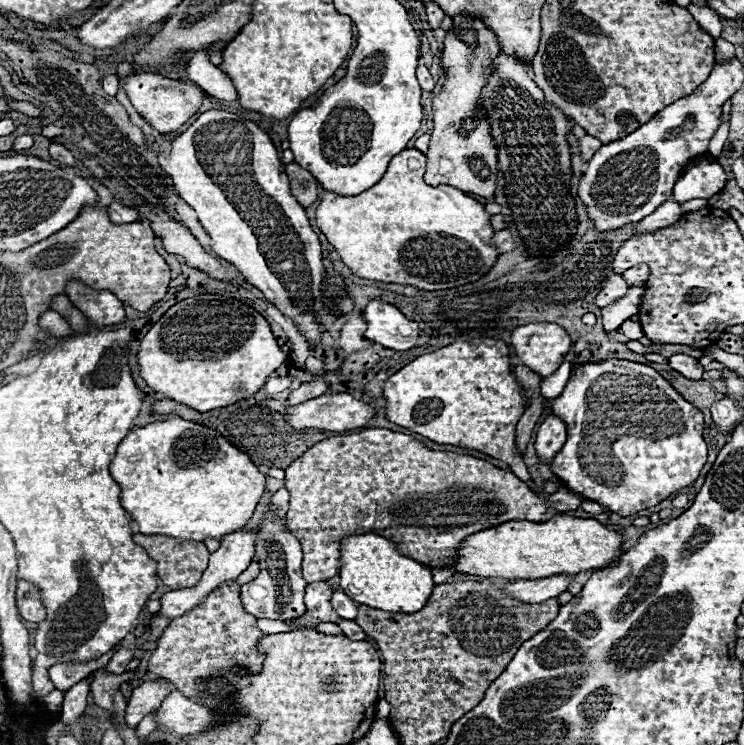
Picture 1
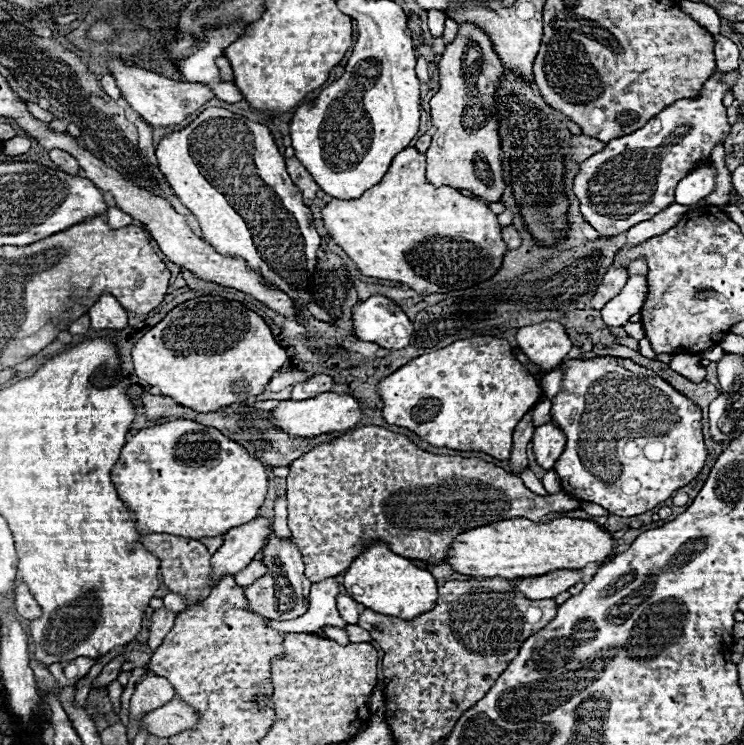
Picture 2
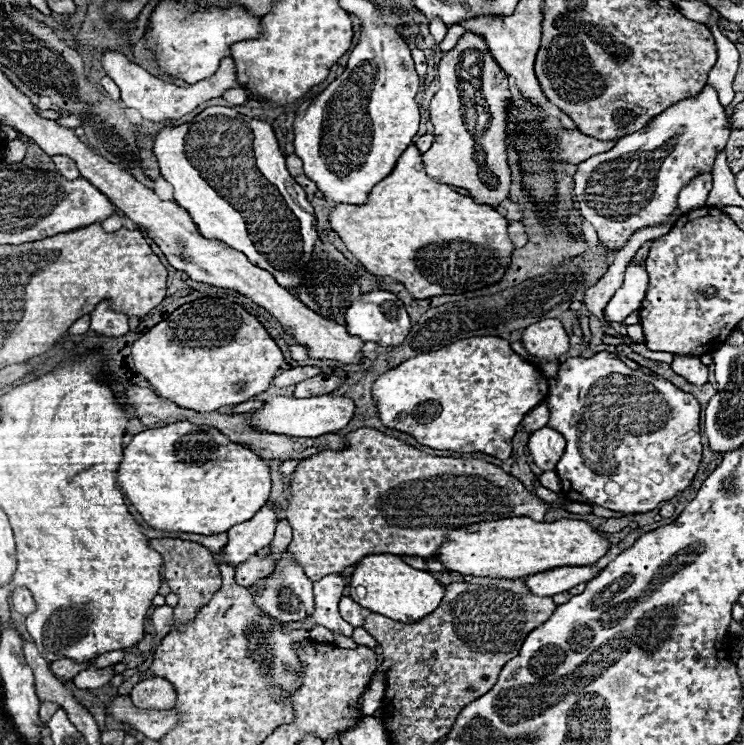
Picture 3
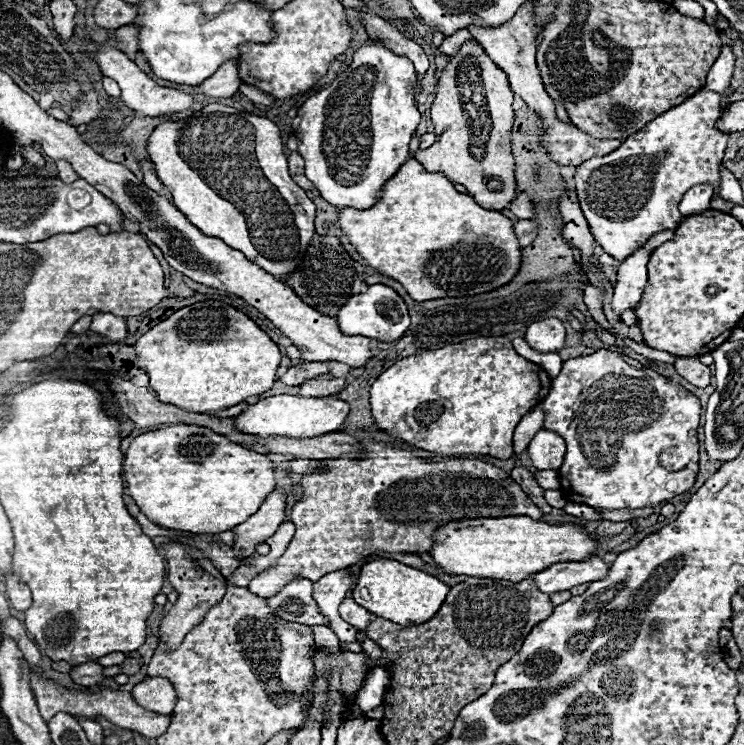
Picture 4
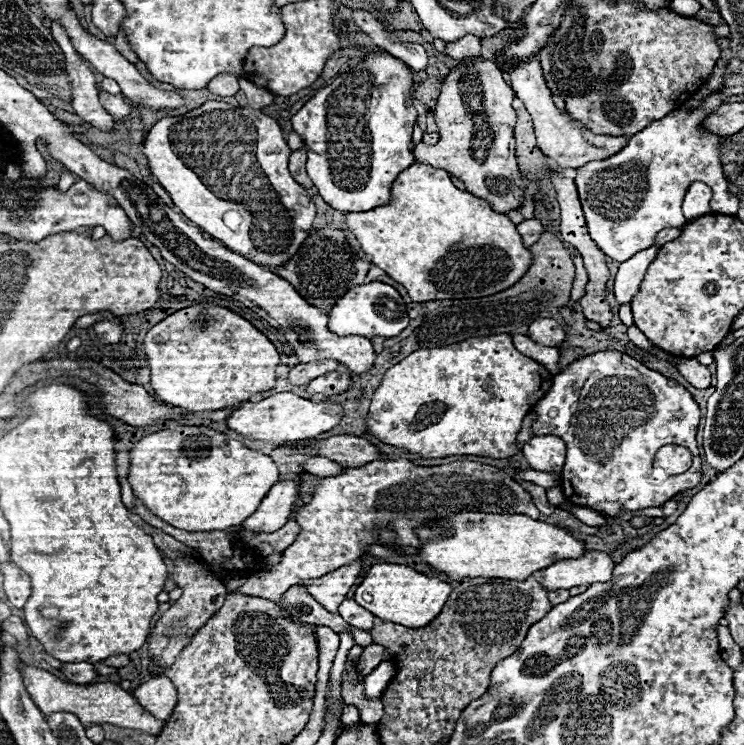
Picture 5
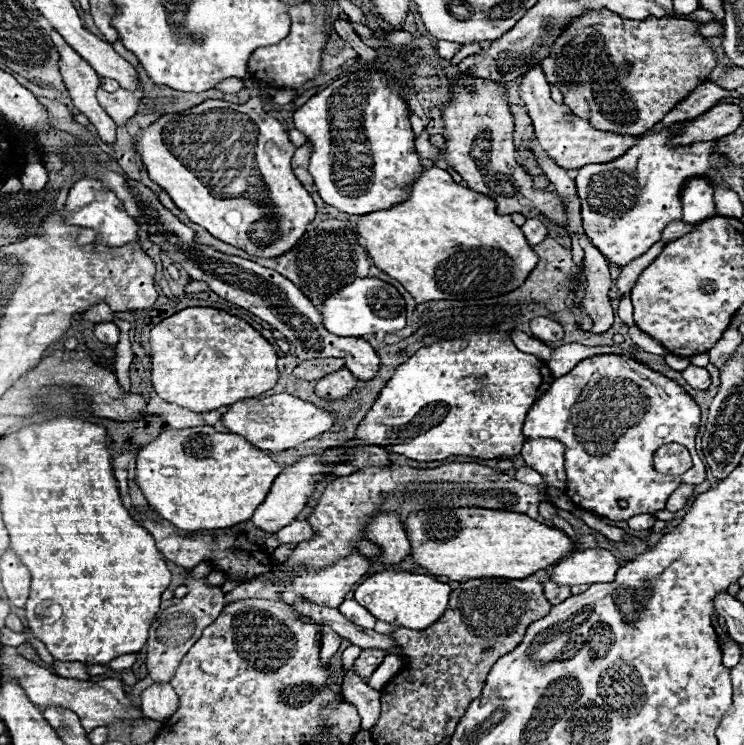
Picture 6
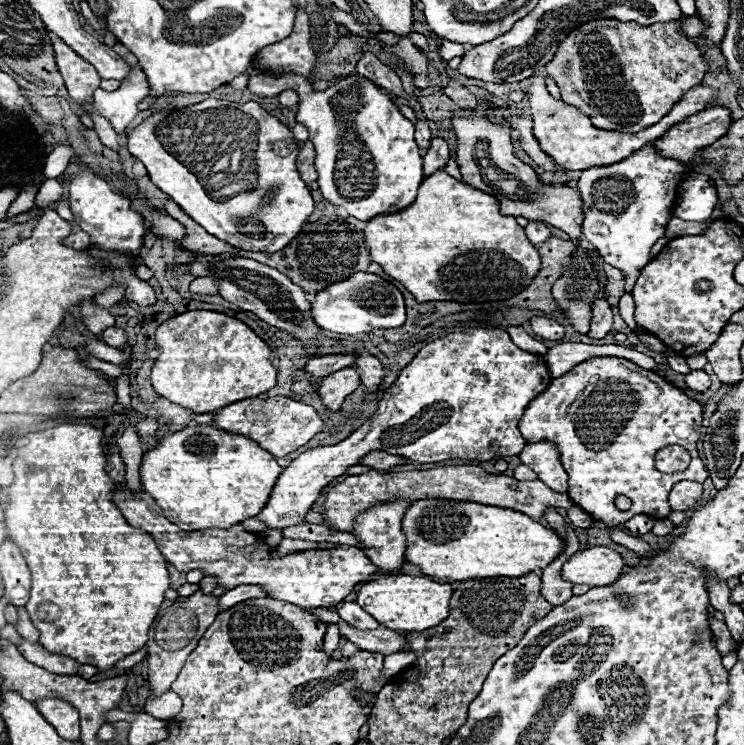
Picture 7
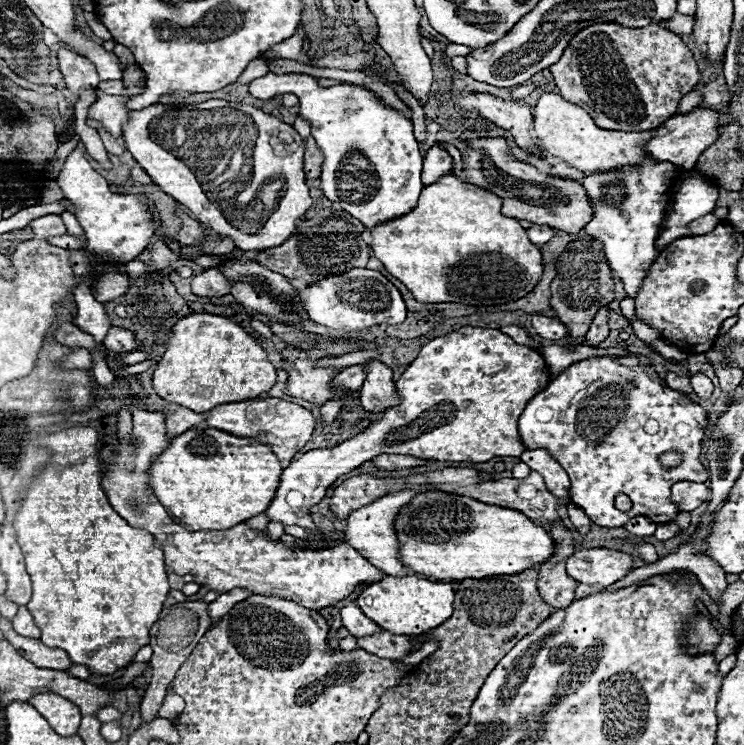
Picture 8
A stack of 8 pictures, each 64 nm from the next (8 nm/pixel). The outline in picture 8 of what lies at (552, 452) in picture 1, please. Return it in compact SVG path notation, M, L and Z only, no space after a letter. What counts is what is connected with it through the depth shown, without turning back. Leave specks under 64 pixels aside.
M536 448L536 450L524 450L524 454L520 456L520 460L524 464L528 464L534 472L538 472L546 486L550 488L550 492L556 498L570 498L568 490L570 490L570 480L566 476L566 472L562 470L562 466L552 458L552 454L546 448Z

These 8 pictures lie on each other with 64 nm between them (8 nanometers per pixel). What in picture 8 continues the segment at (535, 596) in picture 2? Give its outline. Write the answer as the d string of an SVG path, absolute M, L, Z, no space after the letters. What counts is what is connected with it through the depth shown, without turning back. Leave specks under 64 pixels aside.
M610 548L578 550L566 562L570 578L594 588L606 588L622 580L632 568L632 556Z

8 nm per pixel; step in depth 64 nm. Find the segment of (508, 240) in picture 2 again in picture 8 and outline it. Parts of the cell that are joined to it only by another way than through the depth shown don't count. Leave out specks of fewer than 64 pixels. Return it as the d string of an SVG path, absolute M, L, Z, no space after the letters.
M532 224L528 228L528 238L536 244L536 246L542 246L546 244L550 238L554 236L554 230L550 226L540 226L540 224Z

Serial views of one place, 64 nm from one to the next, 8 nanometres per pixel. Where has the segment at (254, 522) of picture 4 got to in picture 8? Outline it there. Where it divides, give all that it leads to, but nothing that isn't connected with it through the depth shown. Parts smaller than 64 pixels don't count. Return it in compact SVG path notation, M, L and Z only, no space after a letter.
M464 326L456 332L448 332L440 338L430 340L418 354L418 358L406 368L406 372L396 380L396 392L400 402L382 412L380 420L372 422L354 438L334 446L334 448L316 448L302 454L298 460L292 460L280 476L280 486L274 494L274 500L266 508L270 522L282 522L284 526L296 525L302 528L316 528L310 520L310 508L324 498L326 488L340 478L342 474L362 466L374 456L386 454L406 454L422 460L438 462L488 462L494 456L520 456L526 446L518 434L518 416L526 404L542 392L550 382L548 366L538 350L516 344L510 336L492 328Z

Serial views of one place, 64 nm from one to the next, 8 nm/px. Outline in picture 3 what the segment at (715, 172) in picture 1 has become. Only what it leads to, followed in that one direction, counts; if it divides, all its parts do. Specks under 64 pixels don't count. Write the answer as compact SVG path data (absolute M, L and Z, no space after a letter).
M700 174L696 178L692 178L686 188L682 188L682 192L678 194L678 206L682 212L688 210L696 210L706 206L706 198L712 190L712 174Z

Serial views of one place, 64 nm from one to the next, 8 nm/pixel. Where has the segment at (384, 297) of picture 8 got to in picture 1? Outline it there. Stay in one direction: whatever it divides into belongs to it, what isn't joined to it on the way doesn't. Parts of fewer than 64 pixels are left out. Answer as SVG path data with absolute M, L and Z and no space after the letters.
M374 300L362 310L362 316L368 320L368 330L364 332L364 338L382 344L384 348L406 352L414 348L420 336L418 322L408 320L392 304Z

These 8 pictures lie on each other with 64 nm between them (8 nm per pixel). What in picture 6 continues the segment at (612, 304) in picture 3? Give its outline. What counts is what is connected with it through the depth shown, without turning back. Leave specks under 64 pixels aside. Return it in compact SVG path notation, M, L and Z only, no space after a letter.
M656 242L646 254L642 254L642 256L636 258L634 262L626 264L624 268L620 268L620 276L618 276L618 280L616 280L616 288L618 288L620 296L626 296L626 294L632 292L632 288L636 286L638 276L640 276L640 274L646 270L646 266L662 252L662 248L664 248L664 242Z

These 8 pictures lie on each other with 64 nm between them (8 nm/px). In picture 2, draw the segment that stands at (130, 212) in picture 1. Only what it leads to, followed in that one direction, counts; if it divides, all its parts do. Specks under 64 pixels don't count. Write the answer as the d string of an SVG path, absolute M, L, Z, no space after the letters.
M110 206L108 208L108 224L110 224L110 228L122 228L122 226L128 226L128 224L132 224L132 220L134 218L130 218L126 212L122 212L122 210L118 210L116 206Z

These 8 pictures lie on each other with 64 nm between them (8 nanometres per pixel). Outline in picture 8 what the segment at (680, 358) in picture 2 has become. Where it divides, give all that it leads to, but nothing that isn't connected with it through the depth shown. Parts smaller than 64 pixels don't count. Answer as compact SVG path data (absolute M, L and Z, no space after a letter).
M702 372L690 376L690 386L702 398L710 398L710 394L712 394L712 382Z

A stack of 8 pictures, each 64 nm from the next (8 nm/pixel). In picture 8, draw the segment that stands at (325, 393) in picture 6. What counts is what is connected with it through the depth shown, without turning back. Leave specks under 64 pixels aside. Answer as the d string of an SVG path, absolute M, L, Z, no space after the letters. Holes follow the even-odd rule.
M356 364L356 366L348 366L344 368L331 382L331 386L342 390L342 392L354 392L362 386L364 382L364 368L362 364ZM338 398L328 400L328 402L320 408L322 416L324 416L324 418L328 418L328 424L332 422L332 418L336 418L336 416L338 416L338 412L340 412L340 410L342 410L342 402L340 402Z

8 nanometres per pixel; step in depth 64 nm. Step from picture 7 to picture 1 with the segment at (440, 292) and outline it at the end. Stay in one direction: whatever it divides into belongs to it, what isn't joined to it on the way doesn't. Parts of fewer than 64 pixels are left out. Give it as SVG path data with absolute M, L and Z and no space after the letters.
M406 148L390 160L380 182L366 192L356 196L340 196L324 190L316 208L316 224L354 276L374 282L414 286L430 292L476 282L488 268L492 268L494 260L498 258L498 250L490 244L490 236L494 236L490 214L480 202L468 198L464 192L452 186L426 184L424 170L426 156L416 148Z

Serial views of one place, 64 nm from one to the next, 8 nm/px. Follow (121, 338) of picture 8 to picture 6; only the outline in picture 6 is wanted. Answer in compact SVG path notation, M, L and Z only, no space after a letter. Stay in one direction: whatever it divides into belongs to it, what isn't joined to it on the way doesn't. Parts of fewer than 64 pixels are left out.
M100 322L100 324L96 324L94 326L94 334L104 344L118 344L118 336L120 336L118 326L112 324L112 322Z

